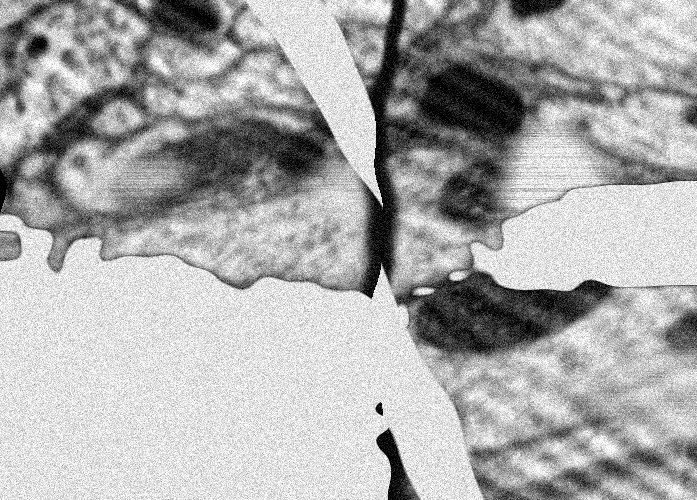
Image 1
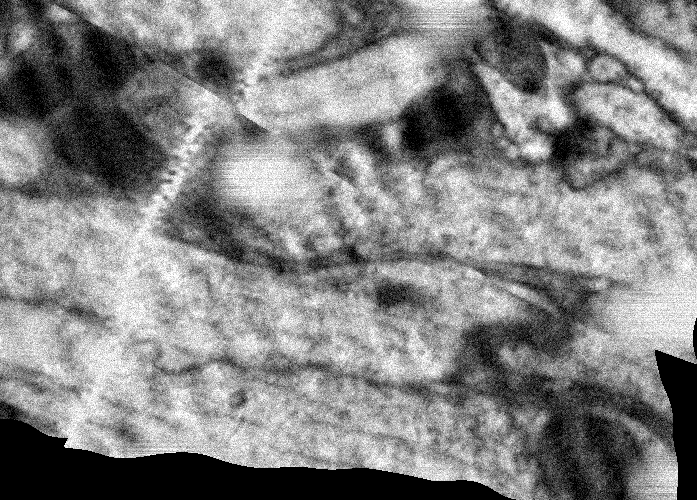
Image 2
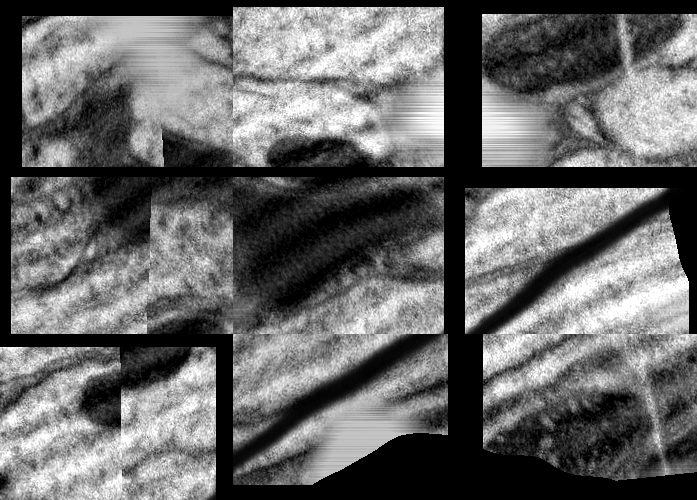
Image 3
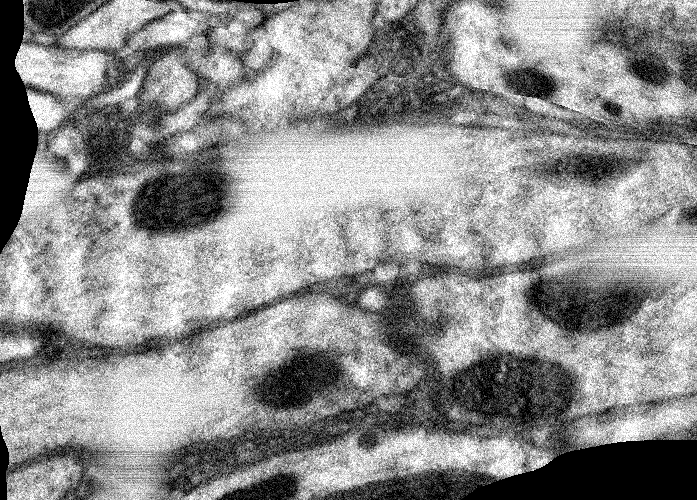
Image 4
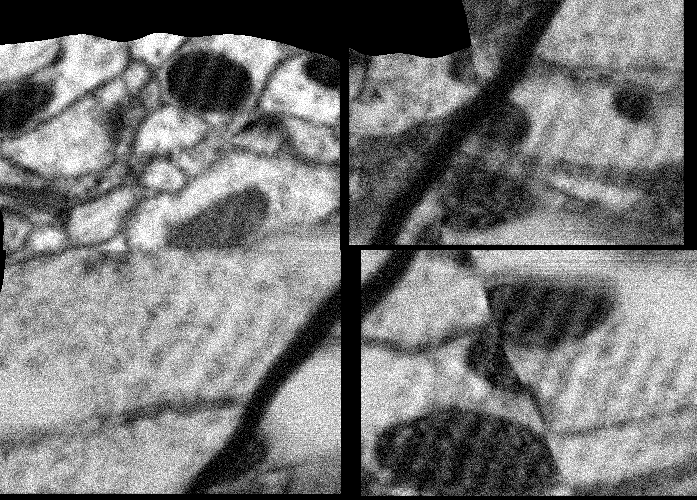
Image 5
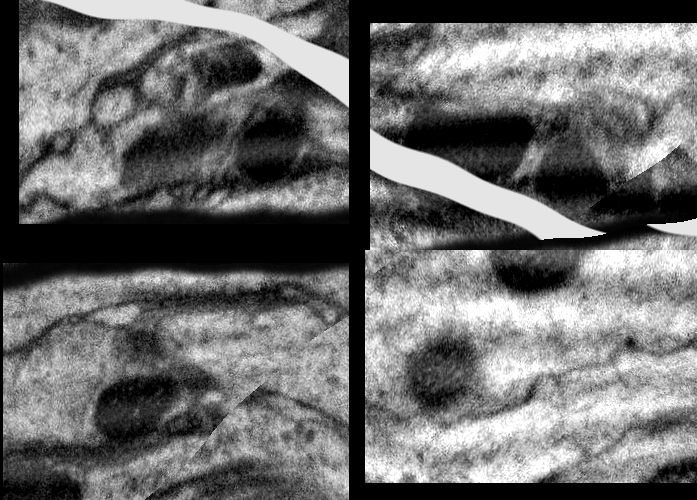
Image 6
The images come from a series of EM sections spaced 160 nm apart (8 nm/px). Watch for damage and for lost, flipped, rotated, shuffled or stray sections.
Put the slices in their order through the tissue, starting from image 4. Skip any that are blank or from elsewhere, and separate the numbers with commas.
4, 5, 1, 6, 2, 3

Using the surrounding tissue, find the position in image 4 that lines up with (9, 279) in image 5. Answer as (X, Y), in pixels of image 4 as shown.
(40, 236)

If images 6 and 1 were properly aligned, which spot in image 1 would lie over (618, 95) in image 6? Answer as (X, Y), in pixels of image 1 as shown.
(593, 94)

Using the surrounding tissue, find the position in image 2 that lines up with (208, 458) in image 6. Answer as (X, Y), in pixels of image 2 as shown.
(434, 447)

